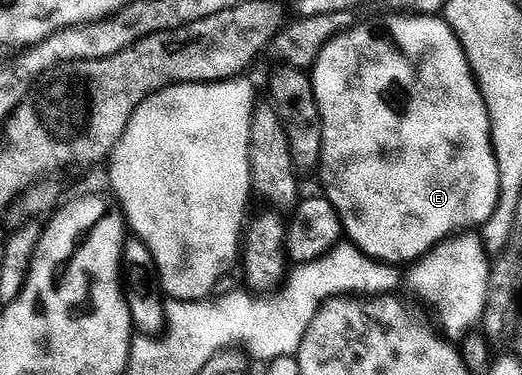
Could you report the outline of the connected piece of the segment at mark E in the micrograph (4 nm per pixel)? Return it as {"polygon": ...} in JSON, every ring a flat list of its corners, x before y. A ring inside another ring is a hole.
{"polygon":[[391,16,384,26,362,26,356,24,349,30,331,38,325,44,325,48,319,53,319,59,316,60,313,69,310,71,309,85,315,95,315,105,319,107,319,115,323,121,323,143,321,144,321,152,319,153,319,161,317,163,317,171,319,170,319,178,323,181,322,193,331,202,336,213,339,214,339,222,343,226,343,234,346,241,355,246,362,254,368,258,382,262,384,264,400,264,399,262,407,262,406,264,414,263,416,260,422,259,433,248,432,244,446,242,448,238,458,235,460,232,470,231,472,228,483,227,491,216,494,214,495,206,499,200,499,165,495,159,495,149,491,143,491,117,487,111,487,105,483,99,483,93,479,90,479,84,475,80,475,74,471,71,469,60,465,56,463,46,457,40,457,36,450,28,447,27,446,21,439,16],[343,74,348,74,351,79,348,80,347,98,343,98]]}

